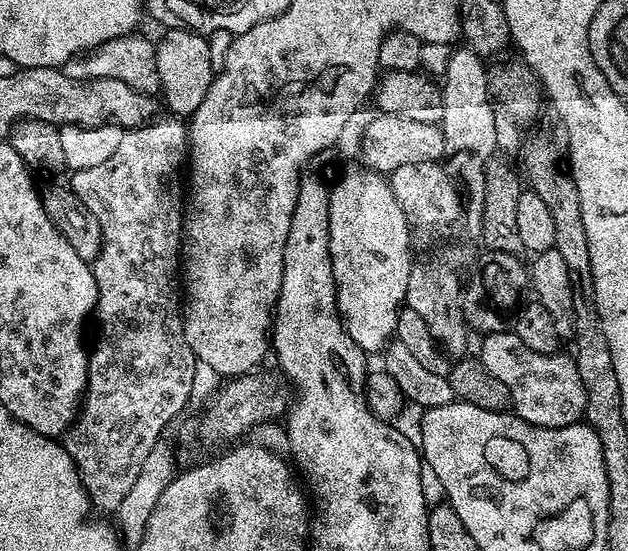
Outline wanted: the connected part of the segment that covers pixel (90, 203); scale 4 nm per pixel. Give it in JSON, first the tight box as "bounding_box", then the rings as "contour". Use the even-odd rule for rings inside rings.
{"bounding_box":[63,117,197,513],"contour":[[[162,117],[154,118],[152,121],[145,123],[142,127],[128,128],[128,138],[123,141],[119,141],[119,150],[111,156],[108,161],[102,161],[99,165],[94,165],[92,169],[79,169],[72,172],[67,179],[67,185],[75,193],[77,200],[83,204],[95,217],[95,221],[99,221],[99,229],[101,230],[101,251],[98,253],[96,259],[93,260],[91,266],[93,269],[93,276],[95,277],[95,285],[97,286],[97,309],[95,312],[95,323],[97,319],[97,340],[92,340],[91,350],[89,351],[89,380],[85,386],[85,398],[82,399],[80,408],[77,413],[76,419],[73,420],[73,424],[70,425],[68,431],[63,436],[63,442],[67,453],[71,457],[71,461],[77,466],[77,472],[81,478],[81,483],[85,486],[85,491],[89,495],[89,502],[94,508],[97,507],[101,511],[109,511],[109,513],[116,513],[119,509],[119,505],[127,498],[127,493],[135,486],[135,481],[139,478],[140,471],[143,470],[143,461],[147,461],[147,453],[151,453],[153,446],[159,442],[162,442],[163,436],[161,435],[165,431],[165,426],[184,409],[185,406],[191,403],[191,381],[195,381],[195,369],[197,368],[197,358],[195,353],[191,353],[191,345],[187,345],[187,337],[185,336],[185,320],[183,318],[183,295],[179,290],[179,264],[182,262],[181,258],[181,240],[183,238],[183,168],[187,163],[187,152],[189,150],[189,132],[186,124],[182,122],[180,118],[168,117],[169,119],[161,119]]]}

